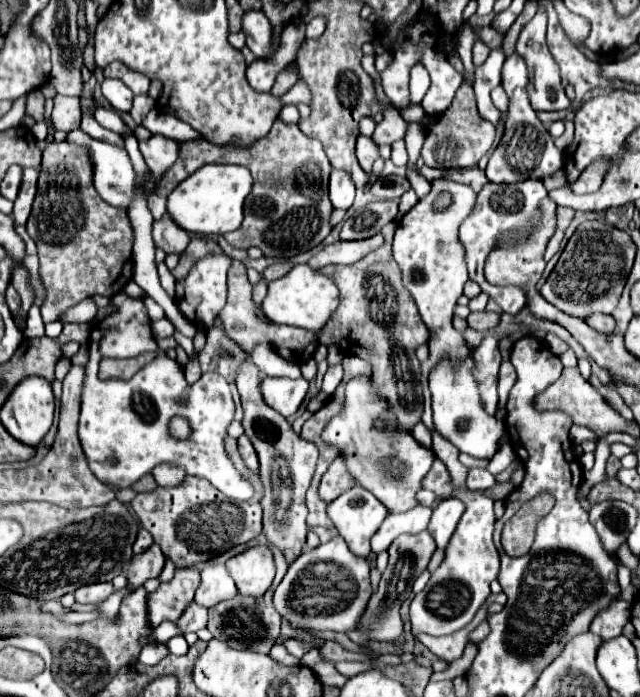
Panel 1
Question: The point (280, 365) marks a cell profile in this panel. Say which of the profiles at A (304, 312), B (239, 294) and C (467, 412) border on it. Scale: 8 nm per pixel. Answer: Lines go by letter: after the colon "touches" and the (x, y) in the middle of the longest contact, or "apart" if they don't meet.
A: apart
B: touches (275, 353)
C: apart

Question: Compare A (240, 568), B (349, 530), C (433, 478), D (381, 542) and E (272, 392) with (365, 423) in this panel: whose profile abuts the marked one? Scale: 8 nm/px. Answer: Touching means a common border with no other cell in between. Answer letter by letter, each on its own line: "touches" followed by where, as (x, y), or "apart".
A: apart
B: touches (374, 496)
C: touches (427, 472)
D: touches (404, 511)
E: apart

